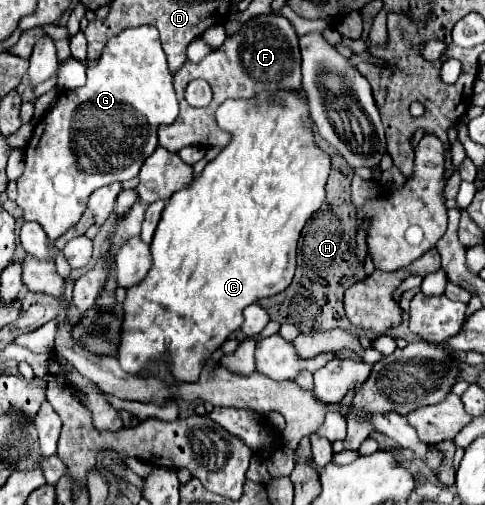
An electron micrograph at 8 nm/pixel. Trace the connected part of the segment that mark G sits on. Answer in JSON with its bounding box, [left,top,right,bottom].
[16,25,178,299]

